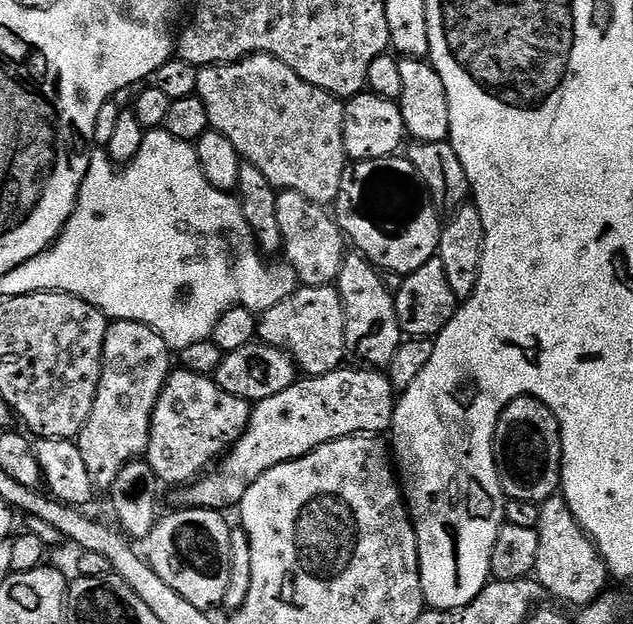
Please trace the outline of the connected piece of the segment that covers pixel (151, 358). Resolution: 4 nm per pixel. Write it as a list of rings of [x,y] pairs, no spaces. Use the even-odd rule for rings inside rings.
[[[130,320],[110,323],[103,342],[103,362],[95,406],[91,406],[91,418],[87,418],[75,441],[98,489],[112,488],[123,466],[144,457],[149,445],[155,402],[159,402],[159,394],[171,371],[169,355],[169,344],[163,342],[151,326]]]

